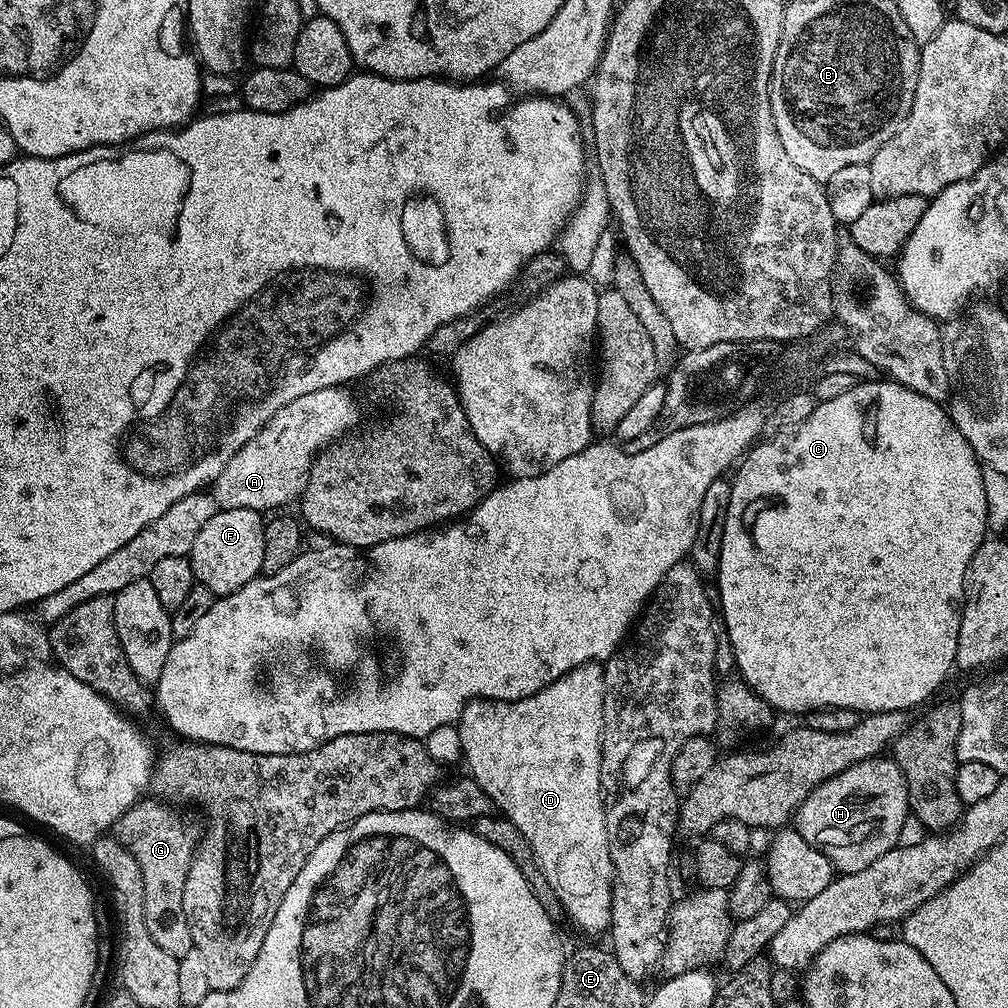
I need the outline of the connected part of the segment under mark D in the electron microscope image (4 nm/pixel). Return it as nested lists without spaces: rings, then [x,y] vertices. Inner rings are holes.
[[[599,663],[583,664],[570,670],[562,678],[558,678],[550,686],[538,690],[530,698],[521,700],[471,700],[462,710],[458,721],[461,736],[463,763],[468,763],[467,775],[476,781],[476,785],[492,799],[493,805],[502,813],[504,819],[514,822],[514,826],[534,850],[534,858],[538,866],[542,866],[542,874],[546,874],[546,882],[554,890],[563,915],[569,916],[588,936],[596,936],[599,932],[607,933],[612,926],[612,859],[606,834],[606,814],[604,813],[604,790],[600,786],[600,767],[602,766],[602,742],[604,741],[604,669]]]

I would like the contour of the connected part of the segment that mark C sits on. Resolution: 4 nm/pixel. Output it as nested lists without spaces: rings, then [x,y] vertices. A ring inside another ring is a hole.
[[[877,378],[858,382],[846,394],[838,394],[838,398],[830,398],[817,403],[816,409],[800,425],[791,430],[784,430],[773,440],[765,439],[748,449],[746,455],[739,461],[735,469],[736,477],[731,477],[730,510],[724,512],[724,529],[722,530],[722,550],[720,561],[714,573],[714,583],[721,591],[721,604],[718,609],[719,619],[726,622],[726,630],[730,634],[730,643],[733,646],[736,659],[735,671],[739,679],[752,687],[773,710],[780,712],[816,712],[819,708],[845,708],[848,714],[871,714],[874,712],[908,712],[919,704],[927,705],[933,699],[932,695],[944,684],[944,679],[956,668],[956,655],[958,654],[958,630],[960,629],[960,614],[962,601],[966,591],[968,567],[974,554],[984,545],[989,535],[988,515],[986,514],[986,490],[982,486],[984,468],[974,454],[970,442],[962,438],[962,430],[954,426],[949,409],[939,400],[931,400],[906,386],[897,384],[887,378]]]

